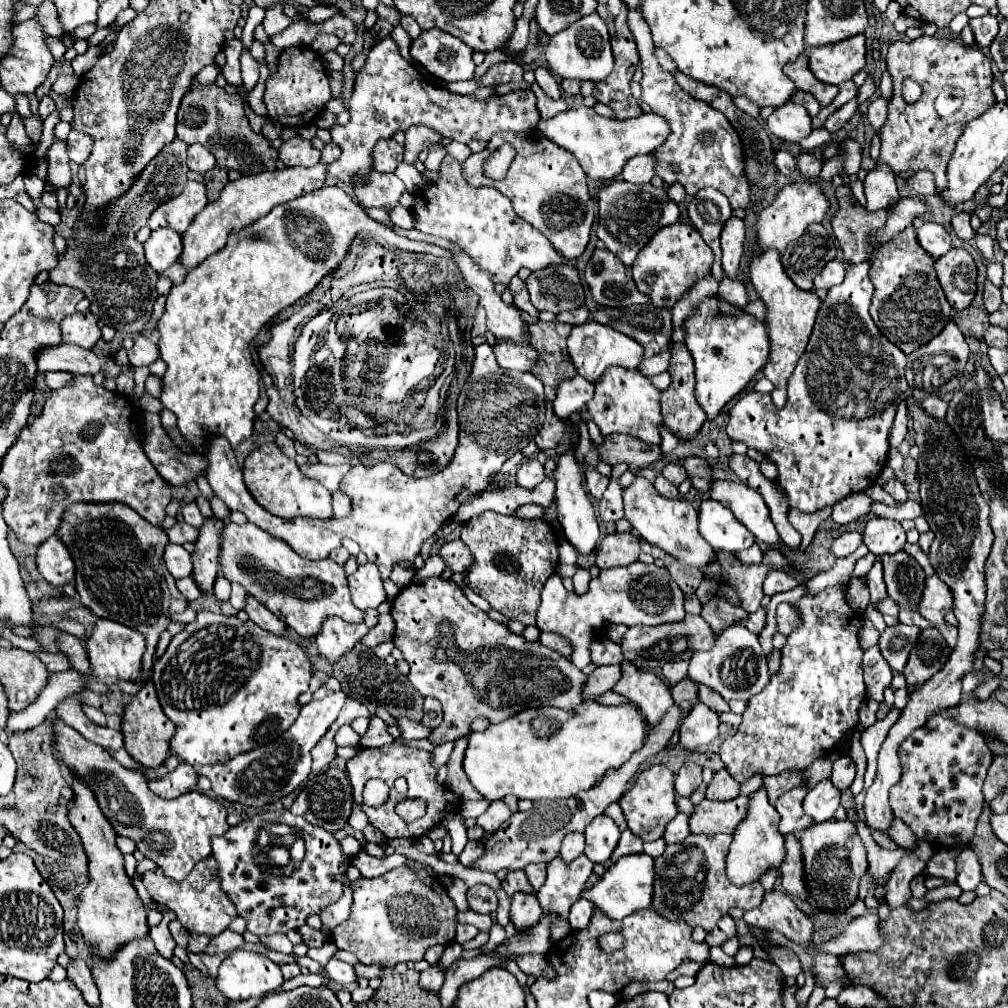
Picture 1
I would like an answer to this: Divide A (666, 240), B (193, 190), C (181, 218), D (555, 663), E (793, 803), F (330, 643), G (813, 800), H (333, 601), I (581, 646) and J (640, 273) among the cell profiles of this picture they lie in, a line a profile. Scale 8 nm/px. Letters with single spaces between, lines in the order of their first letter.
A J
B C
D
E
F
G
H
I

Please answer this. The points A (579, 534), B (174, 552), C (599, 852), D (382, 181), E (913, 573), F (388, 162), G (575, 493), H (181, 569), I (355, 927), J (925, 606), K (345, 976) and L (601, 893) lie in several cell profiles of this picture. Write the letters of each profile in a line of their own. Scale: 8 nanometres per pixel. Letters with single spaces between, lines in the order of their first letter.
A G
B H
C
D
E
F
I
J
K
L

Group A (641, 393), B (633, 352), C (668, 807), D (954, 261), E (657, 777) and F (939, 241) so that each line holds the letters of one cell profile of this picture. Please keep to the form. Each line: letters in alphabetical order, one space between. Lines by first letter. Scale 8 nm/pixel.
A
B
C E
D
F

